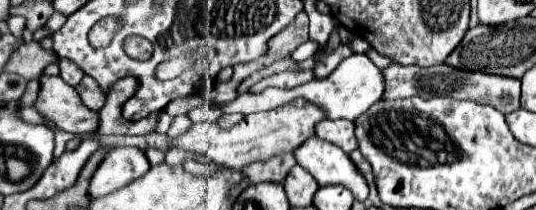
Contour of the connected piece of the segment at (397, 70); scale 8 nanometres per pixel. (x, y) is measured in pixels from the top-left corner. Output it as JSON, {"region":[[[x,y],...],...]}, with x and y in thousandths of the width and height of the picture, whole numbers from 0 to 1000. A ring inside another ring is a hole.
{"region":[[[731,300],[728,319],[716,329],[716,376],[720,376],[720,433],[716,471],[757,471],[757,462],[787,462],[787,471],[806,471],[806,462],[847,462],[847,471],[877,471],[888,490],[914,500],[929,519],[933,538],[948,548],[963,519],[970,519],[970,386],[933,367],[933,357],[910,357],[896,338],[869,338],[869,329],[851,329],[832,300],[810,310],[810,319],[780,319],[780,310],[743,310]]]}

